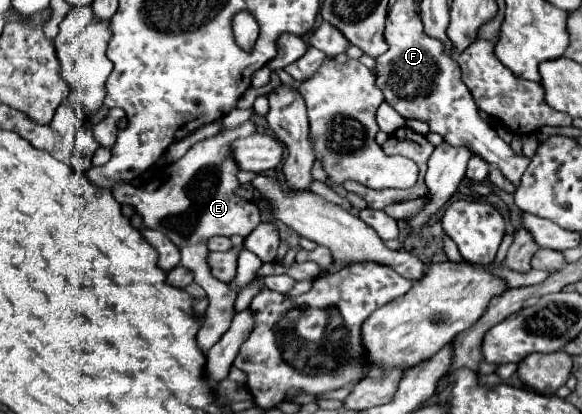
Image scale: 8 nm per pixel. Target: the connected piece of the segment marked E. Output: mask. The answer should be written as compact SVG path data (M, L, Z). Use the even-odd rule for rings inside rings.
M247 121L231 131L223 131L211 139L195 143L179 161L161 167L155 177L151 177L151 181L147 181L143 187L117 185L113 189L113 197L119 203L131 205L135 213L143 217L143 225L147 229L157 229L165 233L181 249L183 265L193 271L195 283L199 283L207 291L209 309L201 329L197 331L197 347L203 353L207 353L229 329L235 301L235 293L229 289L229 285L213 279L209 273L209 265L205 261L209 253L207 239L213 235L247 237L247 233L251 233L261 223L259 209L233 193L239 185L239 167L229 157L229 143L251 133L255 133L255 125Z

